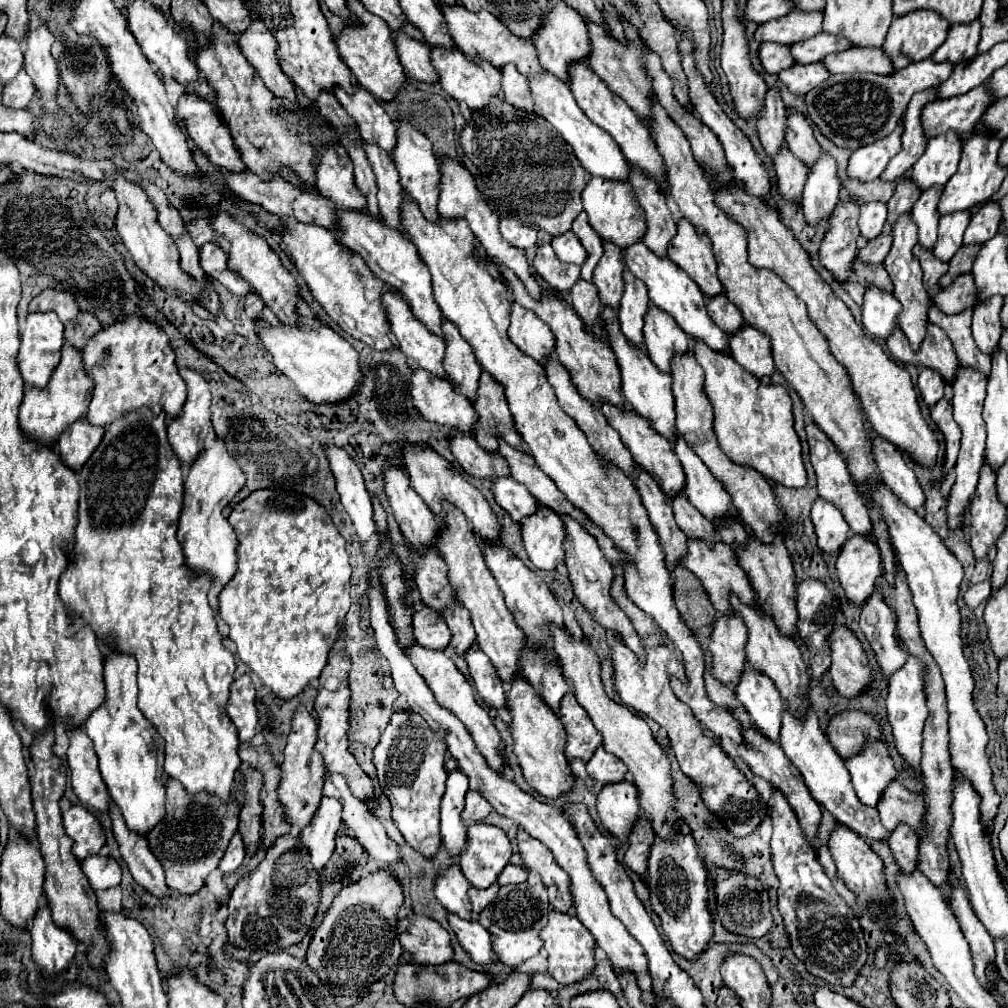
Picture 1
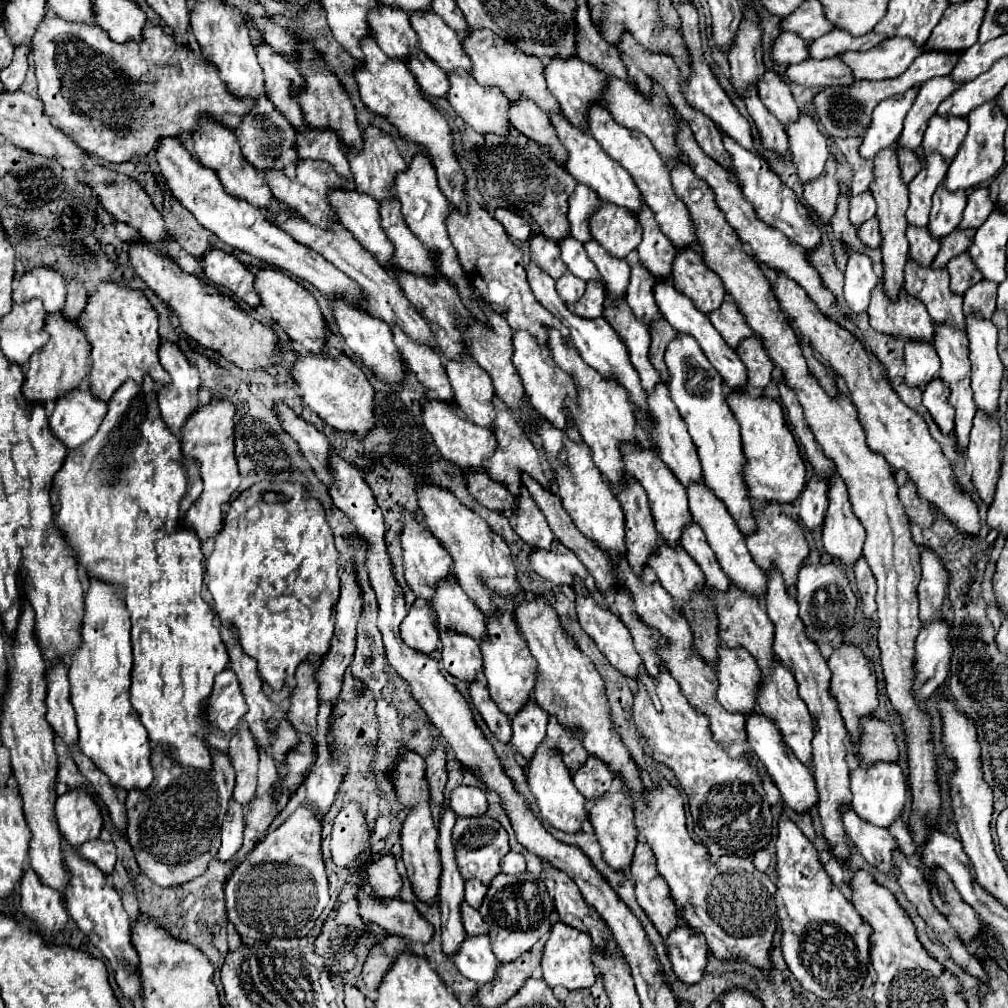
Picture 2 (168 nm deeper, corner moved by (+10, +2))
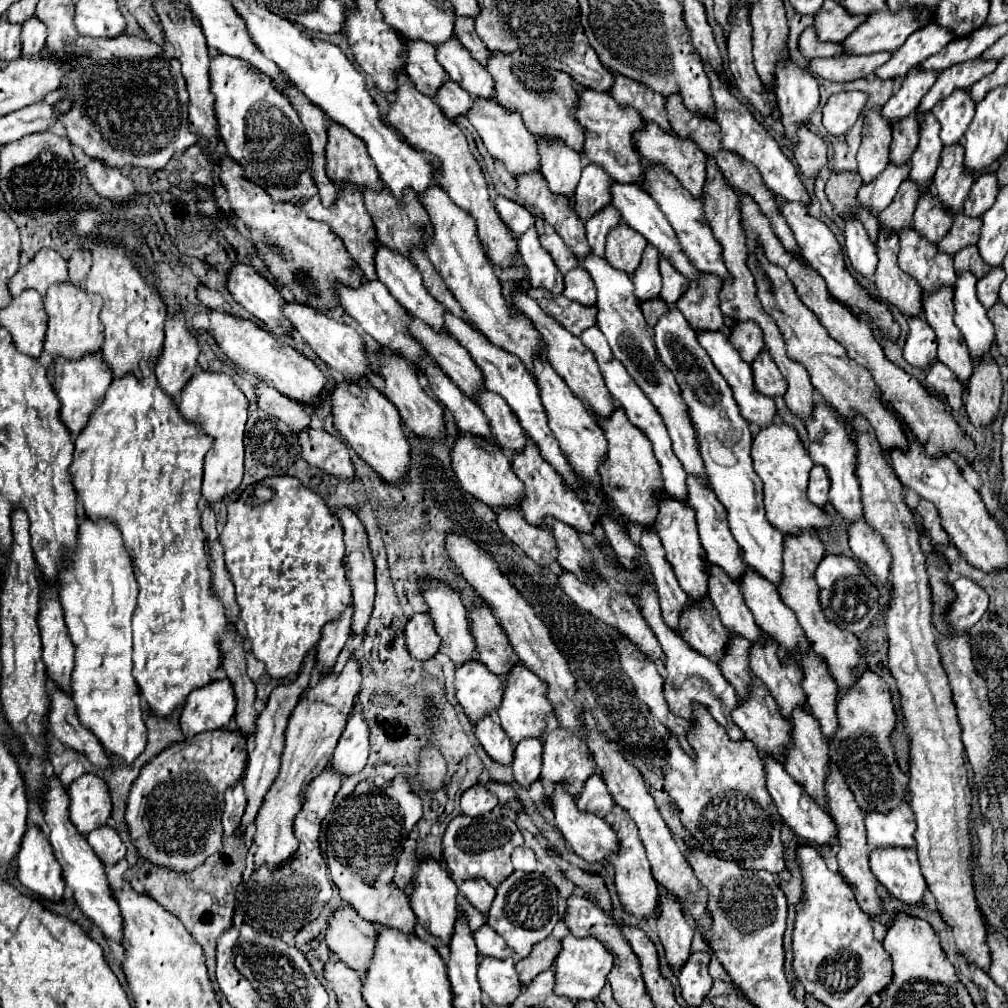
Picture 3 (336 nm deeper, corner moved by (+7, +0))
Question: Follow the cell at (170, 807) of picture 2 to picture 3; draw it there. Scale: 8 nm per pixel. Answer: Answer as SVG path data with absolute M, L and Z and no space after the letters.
M238 730L204 732L154 756L132 784L126 808L130 836L140 854L176 872L188 872L214 854L222 846L222 824L226 836L232 836L240 826L246 808L240 780L246 758L248 738Z

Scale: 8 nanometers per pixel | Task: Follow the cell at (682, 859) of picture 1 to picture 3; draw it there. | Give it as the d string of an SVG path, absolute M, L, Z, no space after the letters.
M694 952L690 954L688 962L678 974L682 998L688 1002L688 1006L700 1006L712 988L708 962L710 962L708 952Z

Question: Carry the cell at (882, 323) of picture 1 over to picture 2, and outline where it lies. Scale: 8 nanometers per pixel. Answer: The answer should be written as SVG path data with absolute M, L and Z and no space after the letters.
M853 254L847 260L845 268L845 300L855 314L863 314L869 308L871 292L881 282L873 272L871 260L863 254Z

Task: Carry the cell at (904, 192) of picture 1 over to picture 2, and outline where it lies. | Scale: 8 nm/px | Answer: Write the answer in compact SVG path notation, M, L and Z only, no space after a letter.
M901 150L899 152L899 168L901 168L901 180L905 184L909 184L921 170L921 162L919 158L915 156L915 152L907 152L907 150Z

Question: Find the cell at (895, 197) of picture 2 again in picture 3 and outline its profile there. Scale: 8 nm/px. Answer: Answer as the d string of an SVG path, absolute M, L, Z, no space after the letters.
M870 110L864 114L862 126L862 144L858 148L858 174L864 182L872 182L890 162L890 132L888 120L880 116L880 110Z

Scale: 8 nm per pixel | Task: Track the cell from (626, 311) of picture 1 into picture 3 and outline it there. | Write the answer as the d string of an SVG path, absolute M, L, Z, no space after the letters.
M608 204L608 208L602 208L592 216L592 220L586 220L586 234L588 242L592 246L592 252L596 256L604 256L604 246L606 246L606 234L620 224L620 212Z

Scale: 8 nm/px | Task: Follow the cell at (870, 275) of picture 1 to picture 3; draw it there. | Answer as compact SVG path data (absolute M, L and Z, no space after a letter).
M832 172L830 178L826 180L826 196L830 200L830 204L836 208L836 212L840 216L852 216L858 218L870 240L876 242L876 234L878 234L878 220L872 212L868 212L868 208L860 208L860 204L856 204L856 194L858 188L862 186L862 180L858 176L858 172Z

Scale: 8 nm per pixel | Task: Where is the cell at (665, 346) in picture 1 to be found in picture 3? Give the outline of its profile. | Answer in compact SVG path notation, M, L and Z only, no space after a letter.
M648 244L644 254L642 254L642 262L638 266L638 270L632 276L632 282L636 286L634 294L640 302L644 300L652 300L660 294L662 288L662 276L660 276L660 268L658 268L658 258L660 252L656 246Z

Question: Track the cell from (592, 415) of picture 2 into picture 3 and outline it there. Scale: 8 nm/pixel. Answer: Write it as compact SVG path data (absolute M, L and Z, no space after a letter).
M620 408L606 420L598 418L598 422L606 432L606 440L608 440L608 458L600 468L600 476L604 484L602 488L608 500L622 514L622 518L626 518L626 522L638 524L642 528L652 528L658 516L658 500L666 496L666 490L662 484L660 464L652 452L650 440L644 436L640 428L636 428L626 420L624 410Z

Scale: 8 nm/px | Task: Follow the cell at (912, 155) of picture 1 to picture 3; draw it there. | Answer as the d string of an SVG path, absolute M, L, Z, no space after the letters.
M976 58L976 60L968 60L968 62L964 62L964 64L956 64L956 66L952 66L952 68L946 68L940 76L938 76L938 80L936 80L936 84L928 90L928 94L922 98L922 102L920 102L920 106L918 106L918 116L920 114L924 114L926 110L932 110L932 106L936 104L936 102L940 102L944 96L948 96L950 92L954 92L956 88L970 88L972 84L976 84L980 78L984 78L984 76L988 76L994 68L998 66L998 62L996 60L980 60L980 58Z

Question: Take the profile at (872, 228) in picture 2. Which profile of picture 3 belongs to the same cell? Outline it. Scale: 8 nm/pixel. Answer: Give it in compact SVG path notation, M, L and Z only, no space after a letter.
M906 178L900 188L898 194L894 196L892 204L878 214L878 222L884 226L890 226L892 230L900 230L904 226L912 224L912 214L916 208L916 202L920 198L920 188L916 182L912 182L910 178Z

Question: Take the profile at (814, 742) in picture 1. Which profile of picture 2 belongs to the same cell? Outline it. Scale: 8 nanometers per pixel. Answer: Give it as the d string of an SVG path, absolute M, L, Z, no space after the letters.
M847 804L843 808L843 826L851 842L859 848L859 852L865 856L865 860L873 866L877 866L881 872L893 870L891 852L897 848L895 838L889 834L887 828L869 826L869 822L861 822L857 814L853 814L853 806Z

